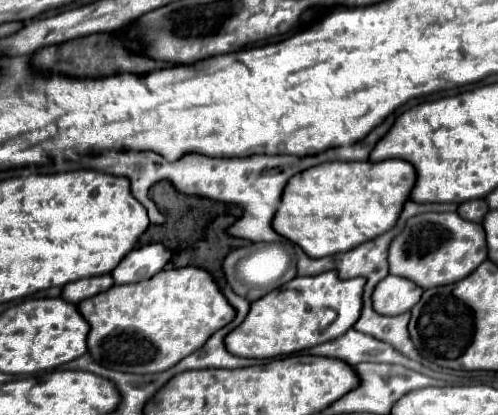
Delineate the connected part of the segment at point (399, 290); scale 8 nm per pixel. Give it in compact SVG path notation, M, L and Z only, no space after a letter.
M387 276L373 290L373 308L379 314L395 316L409 312L415 302L419 302L423 290L407 278Z

